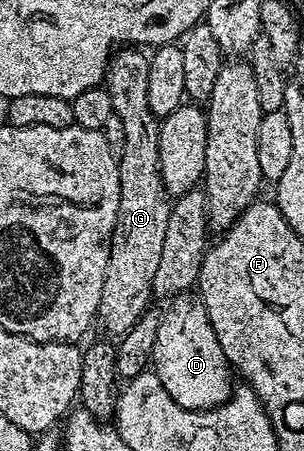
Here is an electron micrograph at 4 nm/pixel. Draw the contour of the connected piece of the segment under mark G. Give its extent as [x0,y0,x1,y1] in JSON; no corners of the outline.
[97,48,172,336]

